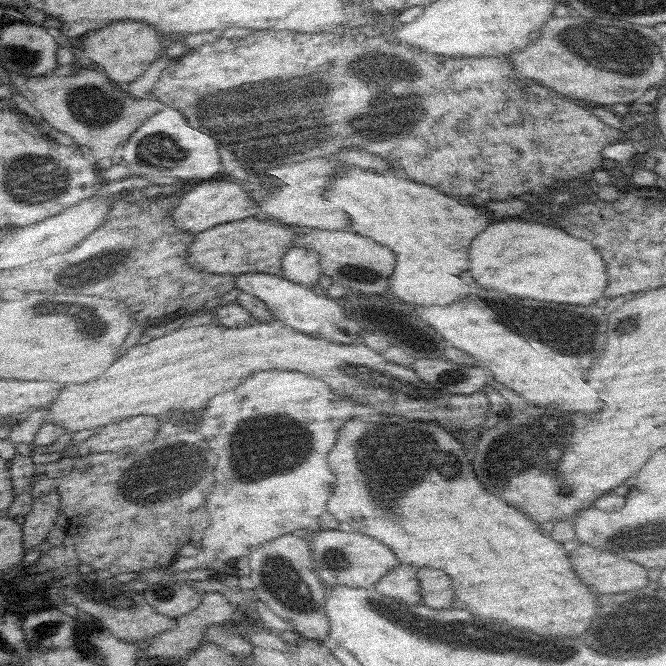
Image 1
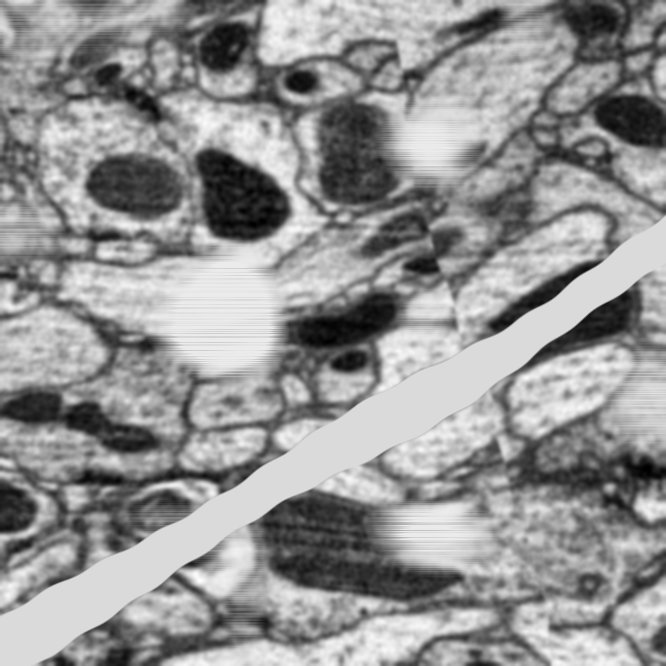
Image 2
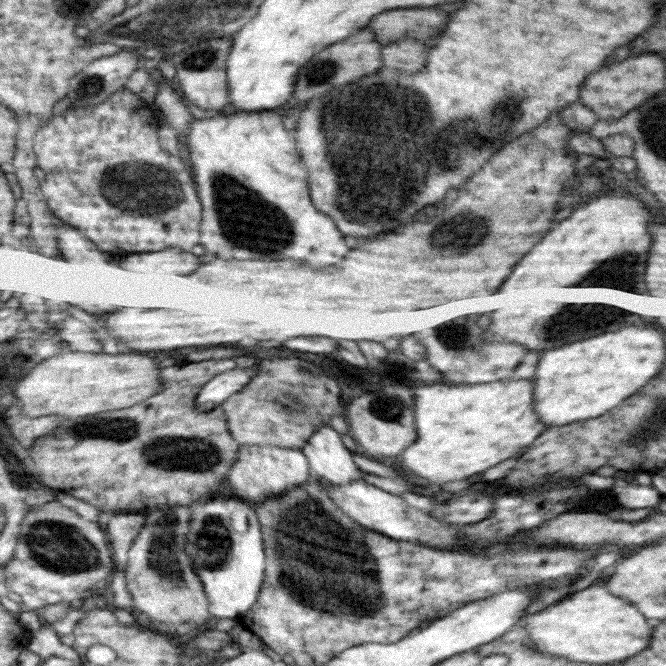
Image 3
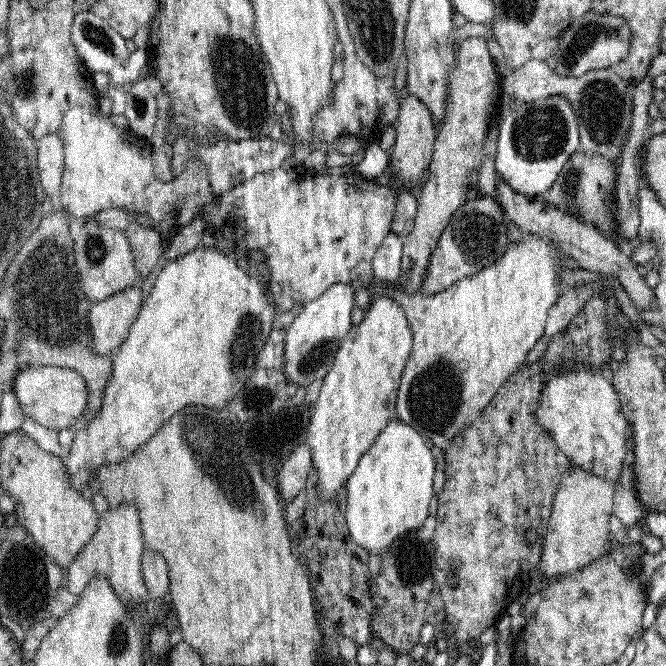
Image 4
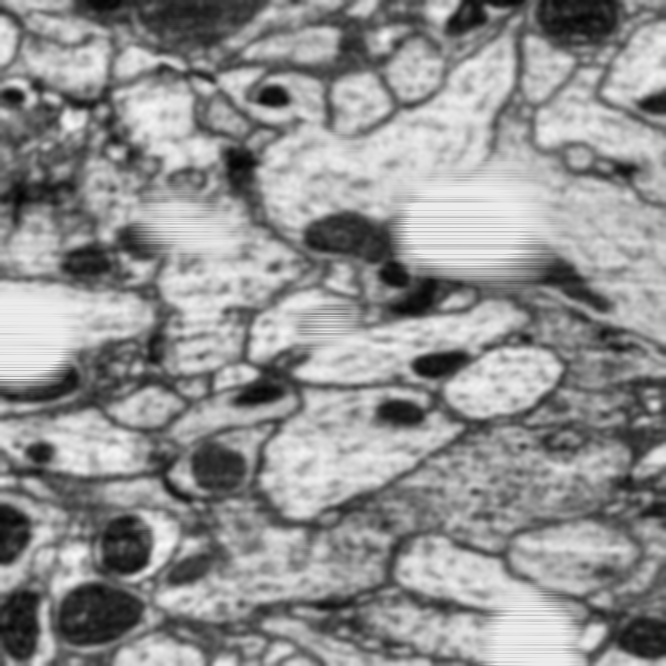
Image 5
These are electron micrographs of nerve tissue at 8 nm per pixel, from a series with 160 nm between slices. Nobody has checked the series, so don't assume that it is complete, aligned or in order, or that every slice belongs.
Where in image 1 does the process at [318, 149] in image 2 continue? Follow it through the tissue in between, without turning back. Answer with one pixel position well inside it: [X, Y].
[405, 481]

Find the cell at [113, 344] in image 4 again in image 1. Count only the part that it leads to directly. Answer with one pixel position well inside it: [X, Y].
[401, 583]

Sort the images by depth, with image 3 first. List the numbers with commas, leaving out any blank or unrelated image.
3, 2, 1, 5, 4

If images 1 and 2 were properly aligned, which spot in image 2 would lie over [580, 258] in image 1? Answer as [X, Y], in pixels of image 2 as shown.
[589, 388]

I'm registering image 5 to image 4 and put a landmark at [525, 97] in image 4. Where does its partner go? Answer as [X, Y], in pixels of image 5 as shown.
[82, 538]

